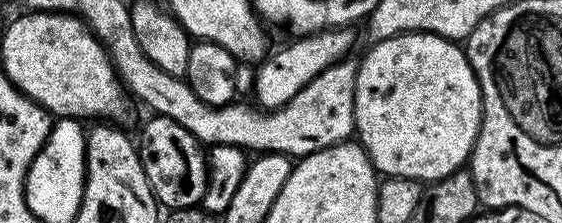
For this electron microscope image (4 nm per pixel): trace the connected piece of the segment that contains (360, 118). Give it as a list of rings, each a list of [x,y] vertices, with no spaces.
[[[424,32],[398,33],[395,37],[389,37],[371,44],[369,47],[371,49],[367,51],[362,66],[357,66],[354,74],[354,128],[357,140],[370,157],[371,165],[379,174],[385,175],[387,178],[406,177],[408,180],[416,180],[421,183],[443,181],[453,173],[459,172],[470,160],[470,152],[474,149],[482,122],[482,88],[474,74],[474,68],[470,66],[470,61],[466,57],[465,48],[459,42],[449,41],[446,37],[435,33]]]

